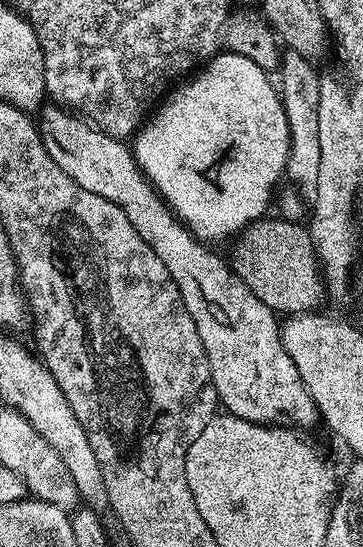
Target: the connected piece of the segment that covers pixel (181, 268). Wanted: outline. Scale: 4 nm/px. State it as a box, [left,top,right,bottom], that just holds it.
[37,103,320,428]

